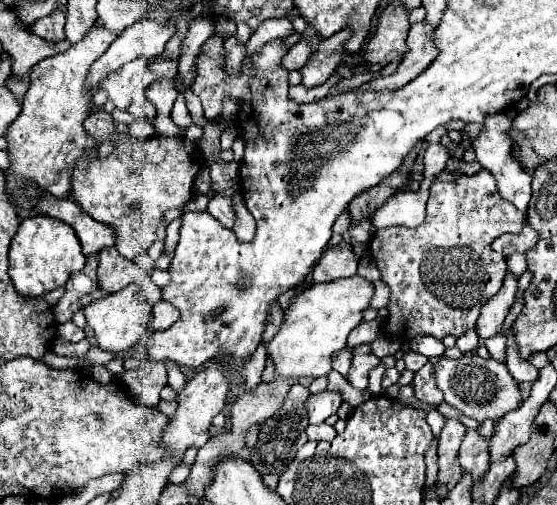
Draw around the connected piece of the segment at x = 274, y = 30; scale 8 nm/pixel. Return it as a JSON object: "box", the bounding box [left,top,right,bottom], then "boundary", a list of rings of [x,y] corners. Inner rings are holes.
{"box":[246,18,292,57],"boundary":[[[274,18],[274,20],[266,20],[264,24],[260,24],[260,28],[250,36],[250,40],[246,42],[246,55],[251,57],[258,53],[262,46],[268,40],[276,40],[276,38],[286,38],[292,34],[292,22],[290,18]]]}

